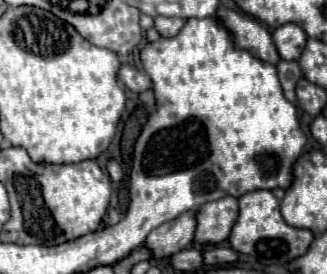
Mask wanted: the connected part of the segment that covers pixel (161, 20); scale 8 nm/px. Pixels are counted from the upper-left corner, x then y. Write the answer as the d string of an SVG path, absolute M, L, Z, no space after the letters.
M156 17L154 19L154 27L162 37L178 35L182 25L184 25L184 19L170 19L170 17Z

